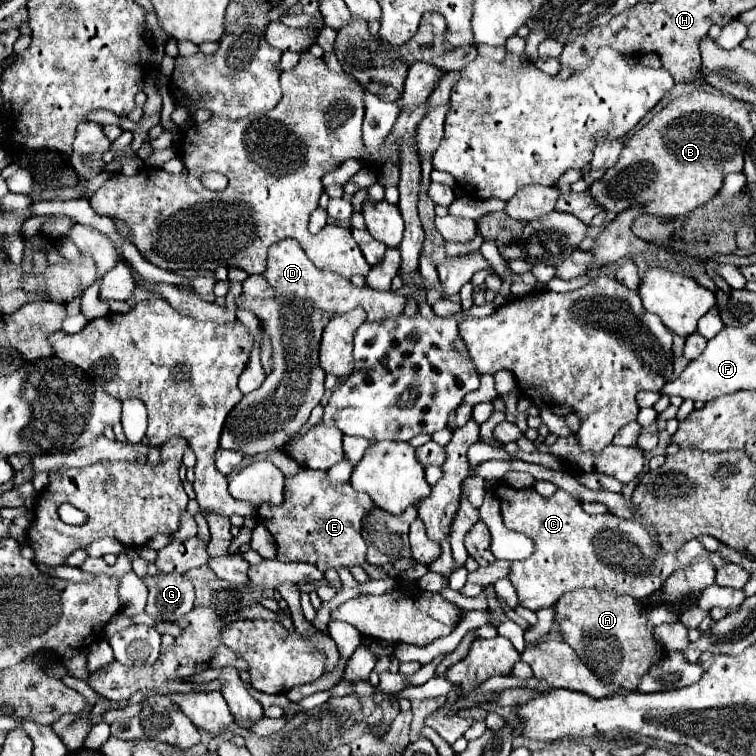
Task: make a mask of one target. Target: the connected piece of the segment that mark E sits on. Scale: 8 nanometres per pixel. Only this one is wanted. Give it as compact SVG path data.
M299 468L297 474L285 478L285 490L283 490L283 504L281 506L269 506L265 516L265 506L259 508L259 522L267 526L267 530L273 534L277 542L277 560L281 562L307 562L317 566L319 570L325 572L327 568L338 570L340 567L350 569L353 566L361 566L369 575L370 579L385 578L387 574L380 567L373 566L365 562L365 550L367 544L361 538L361 518L373 508L373 500L367 494L361 494L353 490L349 482L333 484L329 476L321 470L309 470L309 468Z

